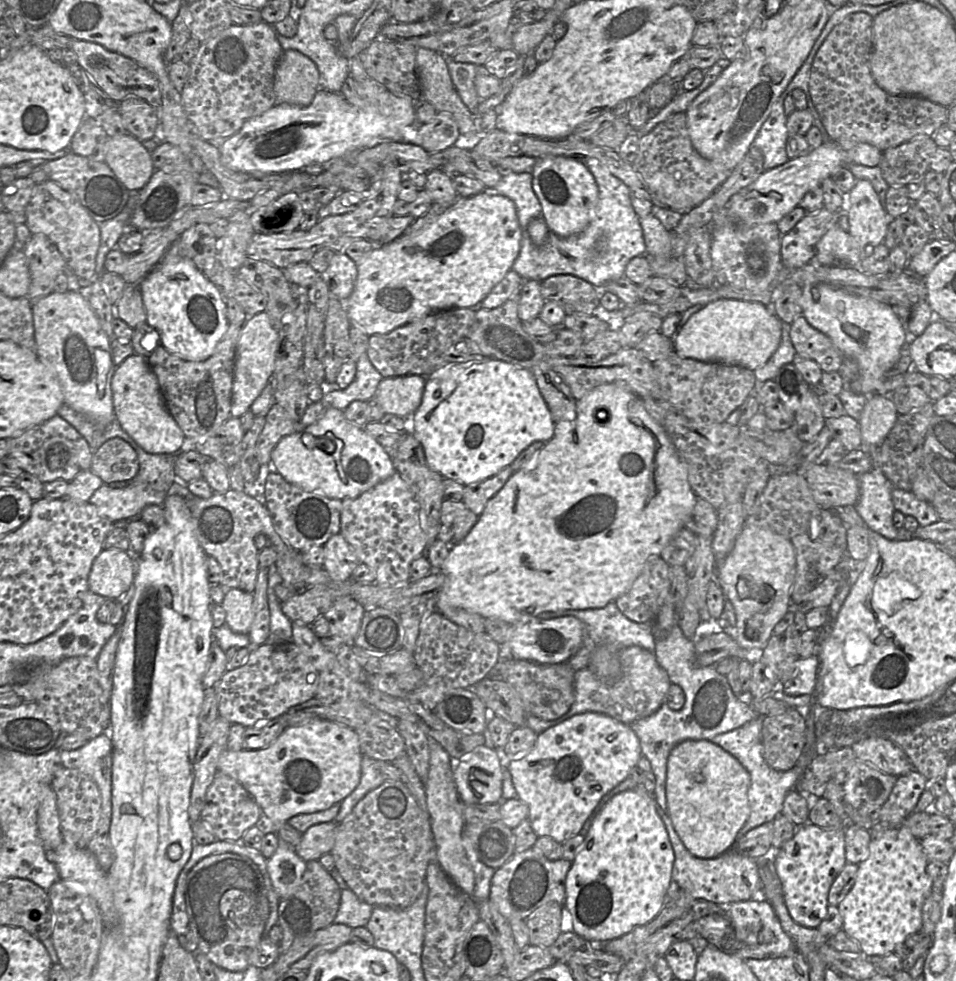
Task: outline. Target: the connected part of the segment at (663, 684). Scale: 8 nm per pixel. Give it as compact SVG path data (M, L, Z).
M638 646L619 650L618 658L621 664L621 674L615 681L602 681L588 668L576 671L573 683L575 698L570 710L556 720L543 720L536 716L528 716L526 725L540 734L584 712L608 715L627 725L632 725L635 721L654 714L665 702L671 686L667 672L659 665L654 653Z

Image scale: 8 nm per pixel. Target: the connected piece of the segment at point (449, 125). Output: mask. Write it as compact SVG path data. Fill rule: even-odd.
M438 112L433 120L419 124L415 133L415 144L430 153L454 146L460 136L457 122L445 112Z

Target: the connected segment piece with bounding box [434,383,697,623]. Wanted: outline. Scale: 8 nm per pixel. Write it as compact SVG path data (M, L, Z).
M600 385L576 401L573 419L555 424L554 437L488 501L469 534L461 542L450 544L450 553L440 569L445 582L435 597L435 610L441 612L442 609L461 608L485 618L495 617L513 623L522 617L538 616L544 612L603 608L631 588L651 555L661 554L671 538L685 526L686 518L693 510L696 500L697 496L688 482L685 463L664 428L647 412L641 399L625 385Z

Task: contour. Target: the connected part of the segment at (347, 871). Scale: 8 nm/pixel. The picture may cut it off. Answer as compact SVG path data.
M385 781L370 791L336 828L335 844L331 850L335 867L360 900L372 905L405 909L420 895L426 881L429 861L435 857L435 840L430 814L417 803L403 781Z

